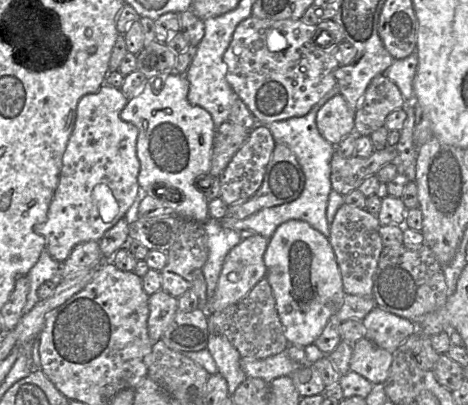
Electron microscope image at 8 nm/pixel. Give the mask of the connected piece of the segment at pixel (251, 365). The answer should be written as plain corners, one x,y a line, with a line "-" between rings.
286,349
265,359
241,358
240,366
247,377
260,378
271,383
276,378
289,376
302,365
291,360

